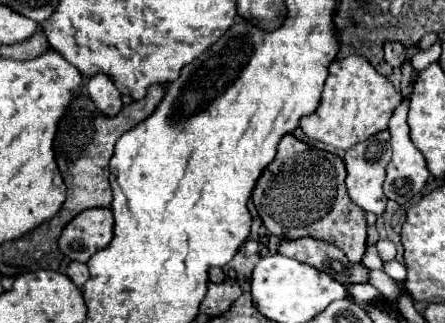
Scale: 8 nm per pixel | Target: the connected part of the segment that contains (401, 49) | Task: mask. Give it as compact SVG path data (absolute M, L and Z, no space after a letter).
M387 42L383 46L383 50L385 50L385 62L389 66L393 66L393 68L399 68L405 62L405 58L407 58L405 46L403 44L397 44L397 42Z

